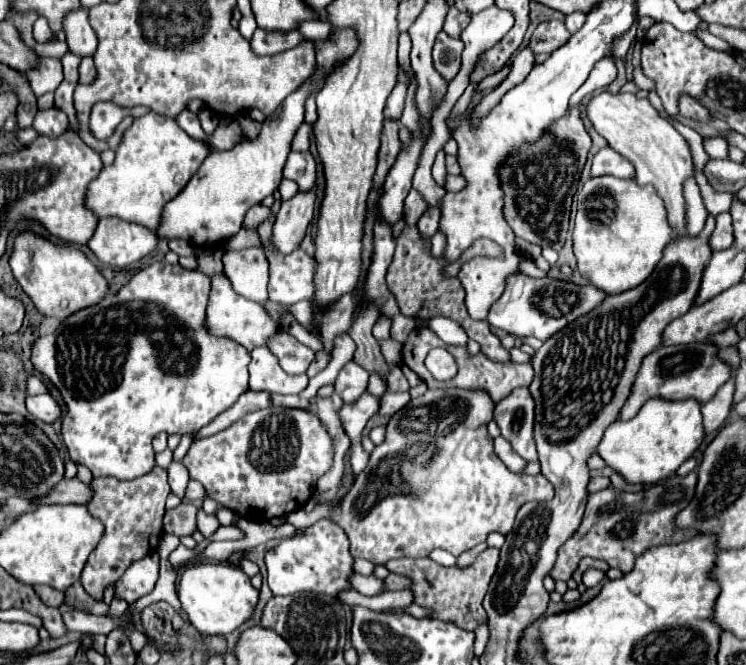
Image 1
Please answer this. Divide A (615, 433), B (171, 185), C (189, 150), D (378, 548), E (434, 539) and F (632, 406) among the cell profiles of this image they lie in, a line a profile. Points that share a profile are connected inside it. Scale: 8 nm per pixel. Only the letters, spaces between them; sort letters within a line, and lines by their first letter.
A
B C
D E
F

